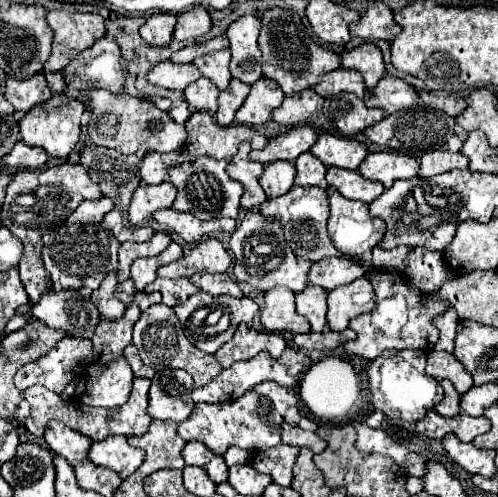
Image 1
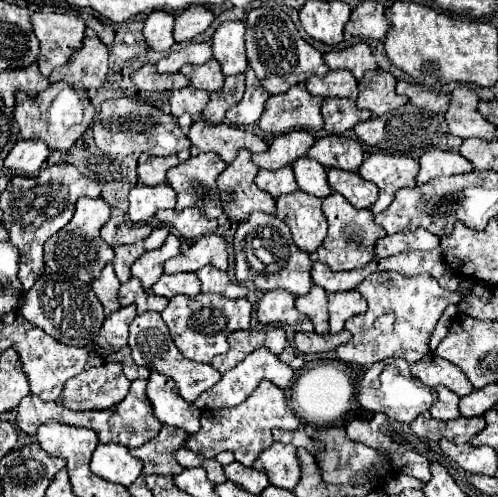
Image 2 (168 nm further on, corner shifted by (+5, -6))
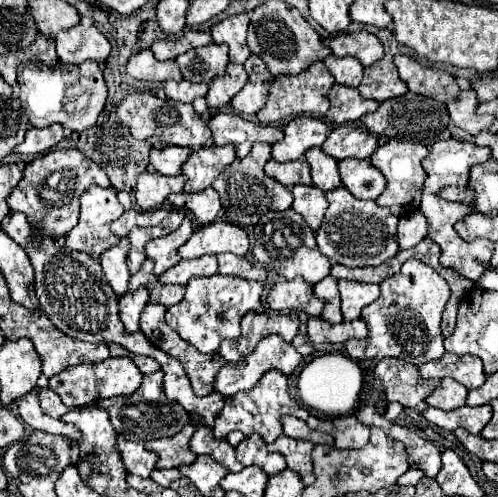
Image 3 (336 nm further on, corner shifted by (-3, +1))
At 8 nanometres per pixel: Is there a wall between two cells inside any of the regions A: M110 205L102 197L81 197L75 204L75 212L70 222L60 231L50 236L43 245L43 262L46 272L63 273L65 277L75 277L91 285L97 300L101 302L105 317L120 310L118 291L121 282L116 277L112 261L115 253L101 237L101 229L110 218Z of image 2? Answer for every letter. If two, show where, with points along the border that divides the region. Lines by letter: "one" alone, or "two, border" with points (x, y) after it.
A: two, border (110, 263), (102, 269), (99, 276), (90, 284)

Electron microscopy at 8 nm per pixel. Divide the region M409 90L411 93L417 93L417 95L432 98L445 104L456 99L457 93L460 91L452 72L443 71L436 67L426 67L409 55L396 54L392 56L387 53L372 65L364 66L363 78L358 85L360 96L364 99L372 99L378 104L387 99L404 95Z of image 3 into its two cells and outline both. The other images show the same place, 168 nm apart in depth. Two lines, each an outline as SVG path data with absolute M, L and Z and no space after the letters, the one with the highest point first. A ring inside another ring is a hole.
M386 53L372 65L364 66L363 78L358 85L358 92L364 99L380 104L407 91L407 83L401 81L392 54Z
M396 54L393 60L401 81L407 83L411 93L445 104L456 99L460 89L452 72L426 67L409 55Z

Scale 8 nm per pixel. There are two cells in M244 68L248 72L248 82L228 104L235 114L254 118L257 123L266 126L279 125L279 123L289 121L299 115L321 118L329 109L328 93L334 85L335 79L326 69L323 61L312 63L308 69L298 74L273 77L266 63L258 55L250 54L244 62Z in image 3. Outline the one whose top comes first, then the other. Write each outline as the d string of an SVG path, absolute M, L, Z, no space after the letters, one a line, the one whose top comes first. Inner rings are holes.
M250 54L244 68L248 72L248 82L242 86L228 104L231 111L243 117L254 118L258 110L264 106L268 90L274 82L266 63L258 55Z
M316 61L308 66L308 69L293 75L278 75L268 90L266 102L258 110L254 119L263 125L286 122L299 115L308 115L321 118L328 111L330 102L328 99L329 89L334 85L335 79L326 69L323 61Z

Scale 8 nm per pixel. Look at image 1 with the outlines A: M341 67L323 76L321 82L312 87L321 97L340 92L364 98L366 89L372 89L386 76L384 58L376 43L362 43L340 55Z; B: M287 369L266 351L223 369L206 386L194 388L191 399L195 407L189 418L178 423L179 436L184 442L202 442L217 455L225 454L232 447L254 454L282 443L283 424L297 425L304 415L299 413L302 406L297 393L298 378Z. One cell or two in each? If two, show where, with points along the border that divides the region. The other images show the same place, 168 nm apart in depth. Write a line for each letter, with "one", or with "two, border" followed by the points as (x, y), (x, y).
A: two, border (341, 67), (355, 69), (363, 79), (366, 88)
B: two, border (296, 388), (281, 385), (272, 380), (266, 380), (257, 383), (232, 400), (195, 403)

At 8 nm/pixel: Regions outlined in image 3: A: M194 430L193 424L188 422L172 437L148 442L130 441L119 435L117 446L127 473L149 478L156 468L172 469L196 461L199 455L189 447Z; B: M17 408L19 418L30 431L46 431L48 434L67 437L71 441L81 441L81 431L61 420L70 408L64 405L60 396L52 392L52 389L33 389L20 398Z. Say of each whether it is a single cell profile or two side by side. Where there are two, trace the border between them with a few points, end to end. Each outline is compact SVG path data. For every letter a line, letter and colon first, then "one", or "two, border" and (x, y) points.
A: two, border (145, 442), (144, 445), (158, 457), (157, 467)
B: two, border (38, 389), (39, 406), (50, 416), (60, 420)

